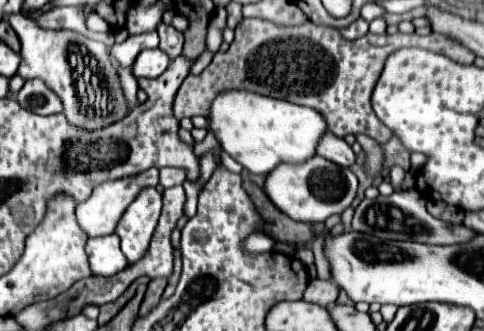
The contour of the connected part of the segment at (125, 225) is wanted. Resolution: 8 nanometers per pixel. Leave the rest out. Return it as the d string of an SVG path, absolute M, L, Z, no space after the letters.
M143 188L121 216L115 234L121 238L121 250L129 264L141 260L149 248L161 216L161 194L155 188Z

